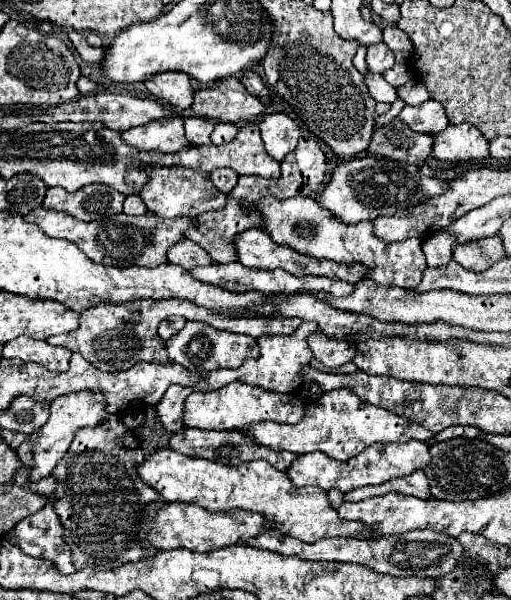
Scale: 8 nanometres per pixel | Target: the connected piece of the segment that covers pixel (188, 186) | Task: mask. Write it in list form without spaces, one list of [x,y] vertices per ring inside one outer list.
[[[152,165],[148,167],[148,175],[150,175],[150,181],[142,189],[140,196],[144,199],[148,211],[156,213],[158,217],[164,217],[164,219],[174,219],[180,215],[196,217],[206,211],[222,209],[226,205],[226,195],[220,193],[212,185],[210,173],[200,173],[186,167],[154,167]]]

